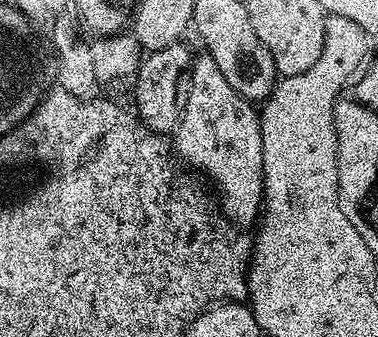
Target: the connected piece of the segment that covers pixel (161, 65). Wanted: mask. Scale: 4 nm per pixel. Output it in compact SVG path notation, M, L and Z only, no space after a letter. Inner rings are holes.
M180 42L147 53L143 57L138 71L134 75L136 98L133 107L136 109L138 119L151 132L170 134L178 127L178 122L182 119L182 107L186 105L191 67L192 54Z

